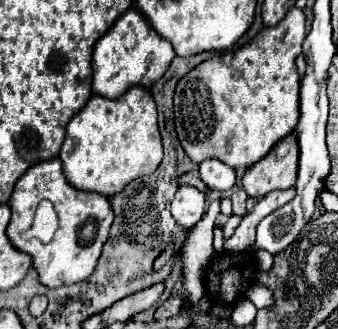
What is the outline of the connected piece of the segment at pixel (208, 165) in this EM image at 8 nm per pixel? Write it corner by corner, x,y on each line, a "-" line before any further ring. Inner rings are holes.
214,158
200,162
200,178
204,180
204,184
212,192
230,190
236,184
236,172
234,172
234,168
226,166
224,162
214,160

